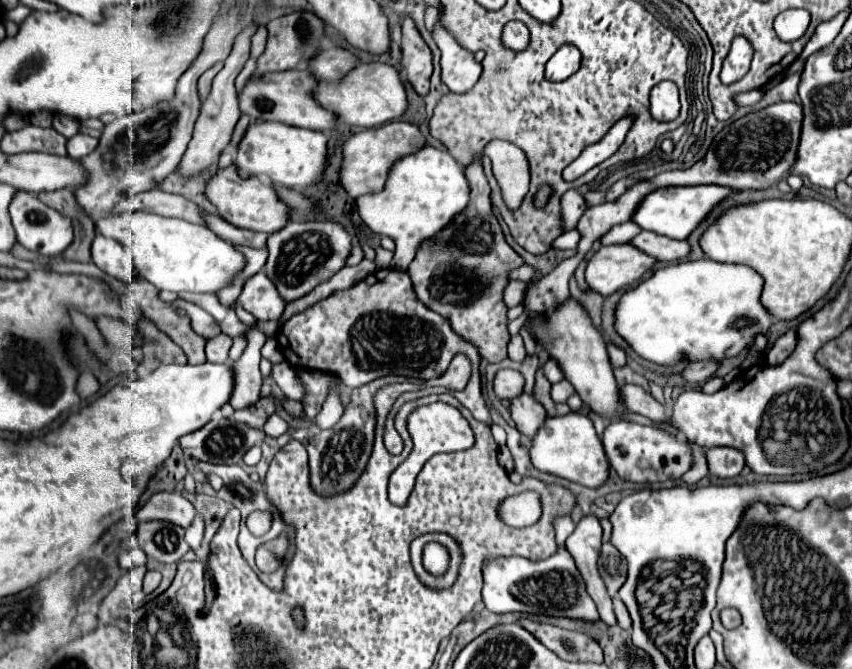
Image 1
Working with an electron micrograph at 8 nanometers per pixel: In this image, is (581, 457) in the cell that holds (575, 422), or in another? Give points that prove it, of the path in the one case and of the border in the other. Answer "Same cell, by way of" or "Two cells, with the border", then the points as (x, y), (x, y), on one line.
Same cell, by way of (581, 440)

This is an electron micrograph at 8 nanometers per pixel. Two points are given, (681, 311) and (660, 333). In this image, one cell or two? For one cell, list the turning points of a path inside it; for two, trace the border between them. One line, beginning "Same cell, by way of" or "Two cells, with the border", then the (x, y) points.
Same cell, by way of (675, 325)

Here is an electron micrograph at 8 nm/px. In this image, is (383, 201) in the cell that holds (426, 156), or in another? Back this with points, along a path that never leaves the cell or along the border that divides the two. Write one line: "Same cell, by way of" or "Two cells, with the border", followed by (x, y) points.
Same cell, by way of (391, 204)

